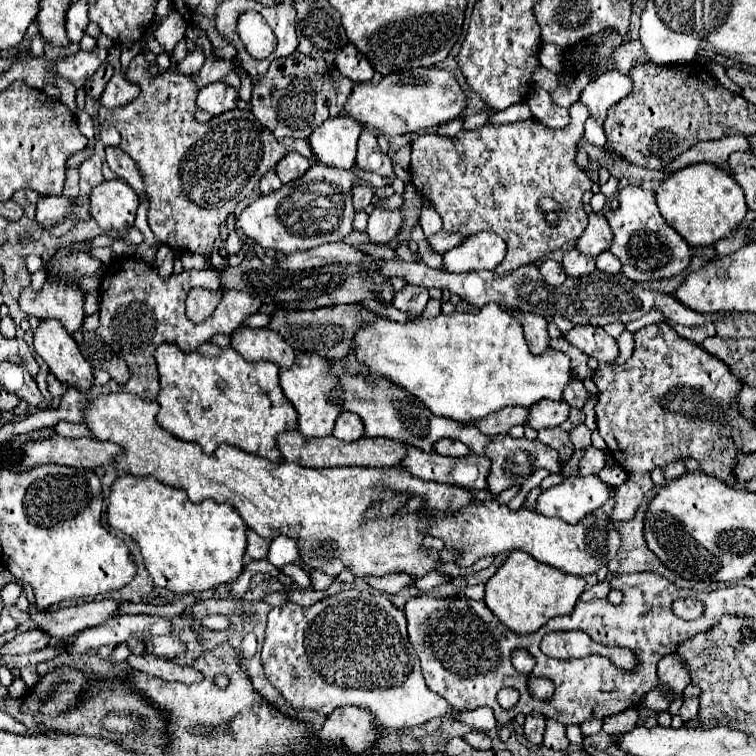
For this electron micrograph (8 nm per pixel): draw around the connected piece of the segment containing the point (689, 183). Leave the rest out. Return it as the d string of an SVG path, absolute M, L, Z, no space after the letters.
M699 162L673 172L655 190L657 206L665 222L679 232L689 246L709 246L735 230L745 218L747 204L743 190L733 176L715 164Z

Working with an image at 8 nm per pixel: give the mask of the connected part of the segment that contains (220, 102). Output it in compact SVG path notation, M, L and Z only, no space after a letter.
M213 82L207 84L205 88L199 90L197 94L197 106L205 112L209 112L211 116L223 114L227 110L235 110L237 108L237 88L225 84L225 82Z

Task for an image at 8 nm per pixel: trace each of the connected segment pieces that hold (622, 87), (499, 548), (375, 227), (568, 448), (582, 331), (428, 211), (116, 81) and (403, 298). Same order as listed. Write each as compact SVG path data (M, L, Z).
M605 72L597 78L593 78L579 94L579 102L587 106L589 114L603 122L607 116L607 110L625 98L631 92L631 80L625 74L619 72Z
M495 500L465 506L457 518L435 516L431 518L429 532L431 536L441 538L447 546L461 550L461 558L457 560L459 566L471 566L483 556L523 550L535 560L575 576L595 574L601 566L607 566L607 560L613 560L617 556L617 548L621 546L621 536L617 528L613 528L611 518L603 516L601 512L593 512L571 526L565 520L549 518L527 508L521 508L519 512L509 512L507 504L499 504Z
M373 210L367 222L367 234L375 244L387 244L401 228L399 210Z
M559 426L557 428L547 428L547 430L539 430L539 440L543 440L545 444L551 444L555 450L559 450L559 456L561 456L561 464L565 464L571 454L573 454L573 444L569 440L569 434L565 430L561 430Z
M575 326L567 334L563 334L573 346L577 346L583 354L597 358L599 362L615 362L619 356L617 340L611 338L603 328L595 326Z
M422 207L420 213L420 224L425 236L433 235L442 230L442 220L433 208Z
M114 46L108 51L107 62L112 65L114 69L113 78L107 82L99 102L107 108L117 108L127 104L129 100L133 100L135 96L139 96L139 86L131 84L125 80L125 76L121 74L120 55L121 51L119 46Z
M405 286L393 296L393 306L399 310L407 310L411 318L419 316L425 310L427 302L429 302L427 288L421 288L421 286Z

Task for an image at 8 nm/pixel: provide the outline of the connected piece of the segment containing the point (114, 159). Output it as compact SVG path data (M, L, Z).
M107 146L105 148L105 154L107 154L109 168L119 178L123 178L137 192L137 196L143 196L145 200L149 200L149 196L145 192L145 184L143 184L141 172L139 172L139 166L131 160L131 156L127 156L119 146Z

